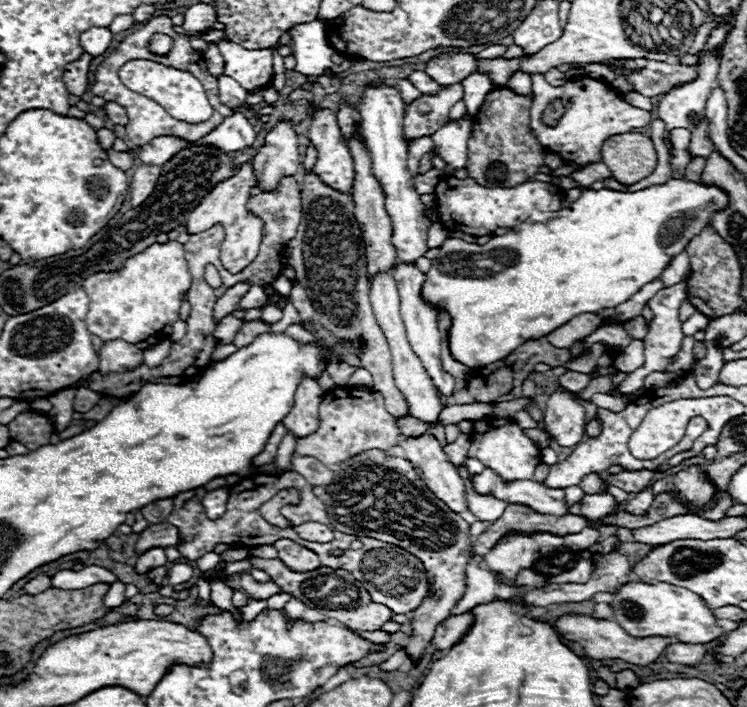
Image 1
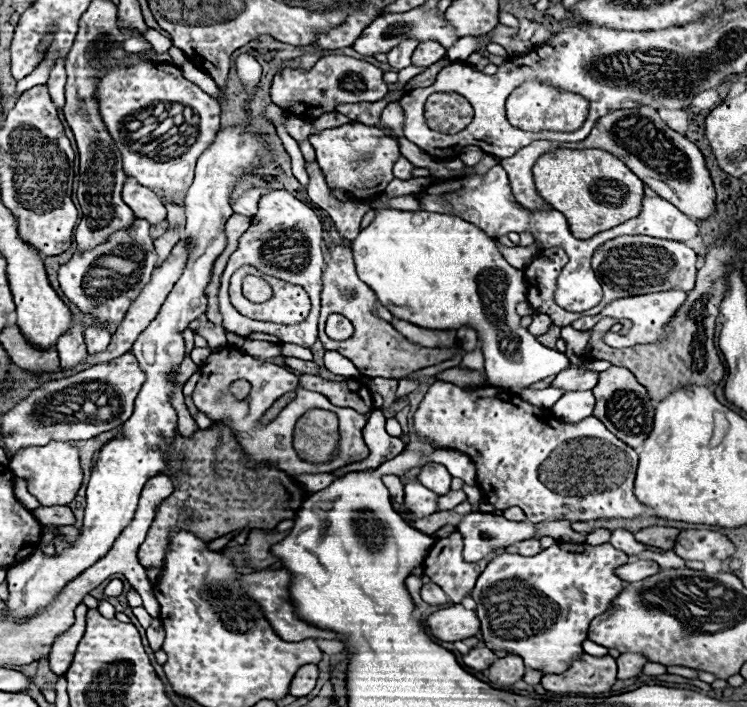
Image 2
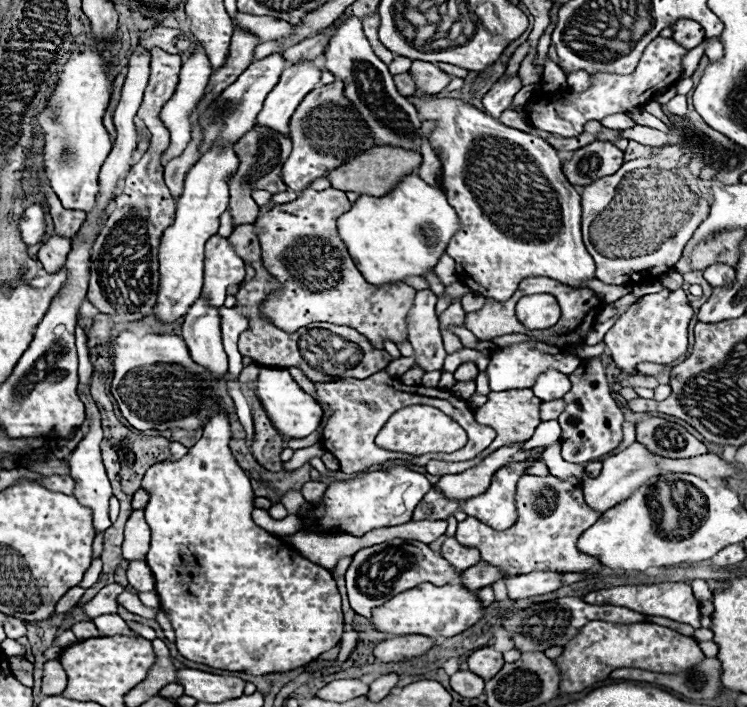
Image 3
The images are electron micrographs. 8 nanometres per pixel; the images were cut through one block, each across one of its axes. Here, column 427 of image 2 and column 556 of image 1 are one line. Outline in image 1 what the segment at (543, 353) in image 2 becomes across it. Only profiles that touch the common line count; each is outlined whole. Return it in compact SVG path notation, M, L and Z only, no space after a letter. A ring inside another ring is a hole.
M670 178L668 182L664 184L654 184L650 188L642 188L642 190L636 190L636 192L618 192L618 190L610 190L610 188L602 188L602 190L584 190L582 196L572 202L568 208L564 210L558 210L558 212L534 212L526 222L514 226L508 234L502 234L502 236L492 236L488 244L484 246L478 246L478 244L468 244L460 238L454 238L454 236L446 236L442 248L440 248L440 254L438 258L432 262L434 266L430 268L430 272L426 274L426 282L424 282L424 288L422 288L422 294L424 298L430 302L430 304L438 304L442 302L446 306L446 310L452 314L454 318L454 324L450 328L450 352L452 356L470 366L470 368L482 368L484 364L492 364L496 360L502 360L506 358L508 354L512 354L520 344L524 344L524 340L532 338L532 336L544 336L548 332L552 332L554 328L566 324L568 320L572 320L572 316L578 316L578 314L594 314L594 312L600 312L604 308L616 308L618 304L626 302L630 296L634 296L644 284L656 280L662 276L662 272L666 270L666 266L670 264L670 260L674 256L678 256L680 252L686 250L688 242L698 236L710 222L712 222L712 216L714 212L720 212L720 210L726 210L728 208L728 194L718 188L718 186L704 186L700 182L690 182L690 180L684 180L684 178ZM452 264L462 264L462 272L456 272L458 268L452 268Z

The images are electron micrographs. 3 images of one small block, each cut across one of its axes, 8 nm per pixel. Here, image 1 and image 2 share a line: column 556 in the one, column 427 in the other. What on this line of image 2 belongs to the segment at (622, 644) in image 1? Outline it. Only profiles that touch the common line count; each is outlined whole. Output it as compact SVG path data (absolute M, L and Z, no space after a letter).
M454 604L450 608L438 610L428 616L424 622L430 636L444 642L456 642L464 638L472 638L480 632L480 620L474 610L466 610L462 604Z

